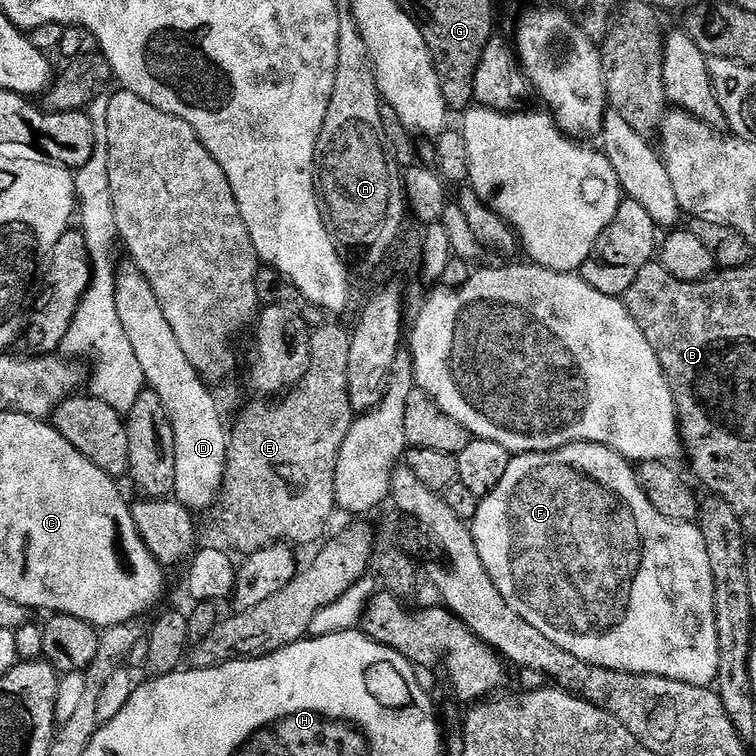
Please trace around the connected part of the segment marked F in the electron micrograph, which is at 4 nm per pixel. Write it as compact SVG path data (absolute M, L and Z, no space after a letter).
M571 444L550 452L526 452L513 455L508 463L502 482L494 491L480 500L479 508L470 521L472 536L478 546L479 557L486 566L492 581L509 602L515 599L516 580L528 599L528 604L541 616L547 634L552 639L559 637L558 630L578 630L578 639L570 636L559 637L562 650L570 650L574 658L582 658L619 672L633 672L639 676L661 676L678 682L686 682L703 688L715 685L719 672L719 636L715 612L715 578L711 569L710 554L707 553L701 529L695 523L680 523L664 517L647 496L641 477L633 461L607 448L605 444Z

